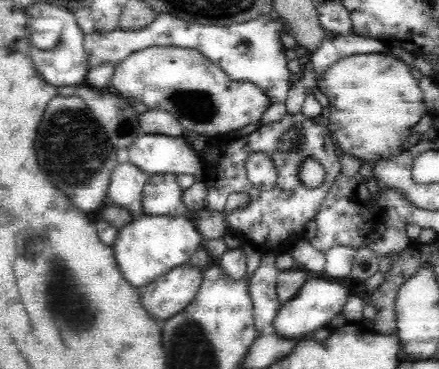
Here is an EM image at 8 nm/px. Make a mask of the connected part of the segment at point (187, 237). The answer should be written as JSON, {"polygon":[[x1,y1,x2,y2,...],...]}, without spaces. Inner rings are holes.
{"polygon":[[143,215,125,224,118,230,117,237,111,245,116,255,117,267,127,279,129,285,138,287,153,283,161,275,171,271,173,267,187,264,189,258,201,245,201,234,189,219,184,217]]}

